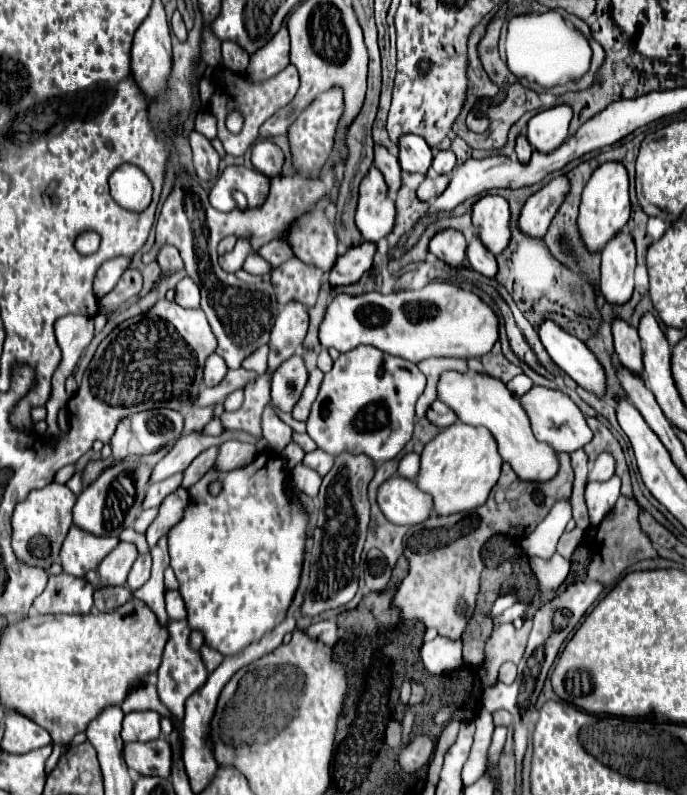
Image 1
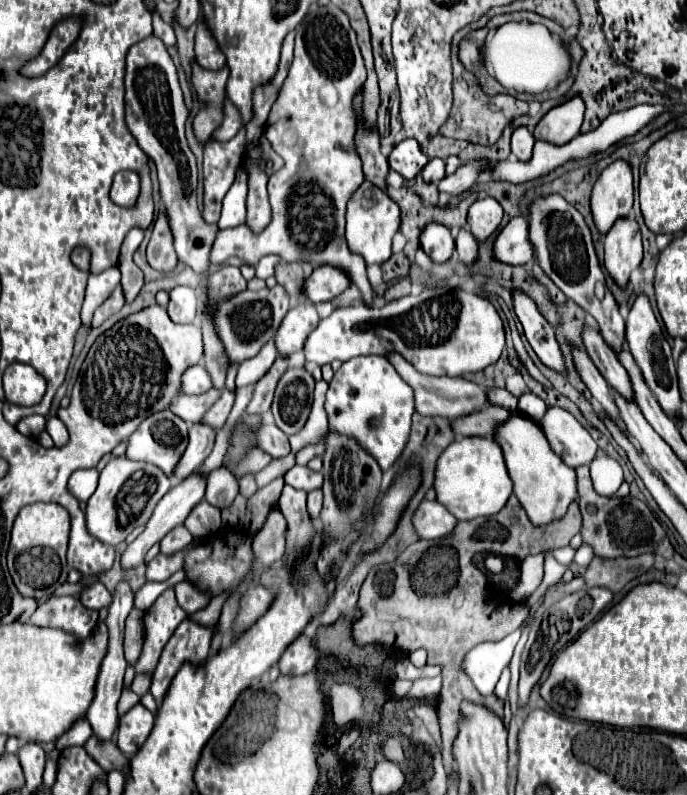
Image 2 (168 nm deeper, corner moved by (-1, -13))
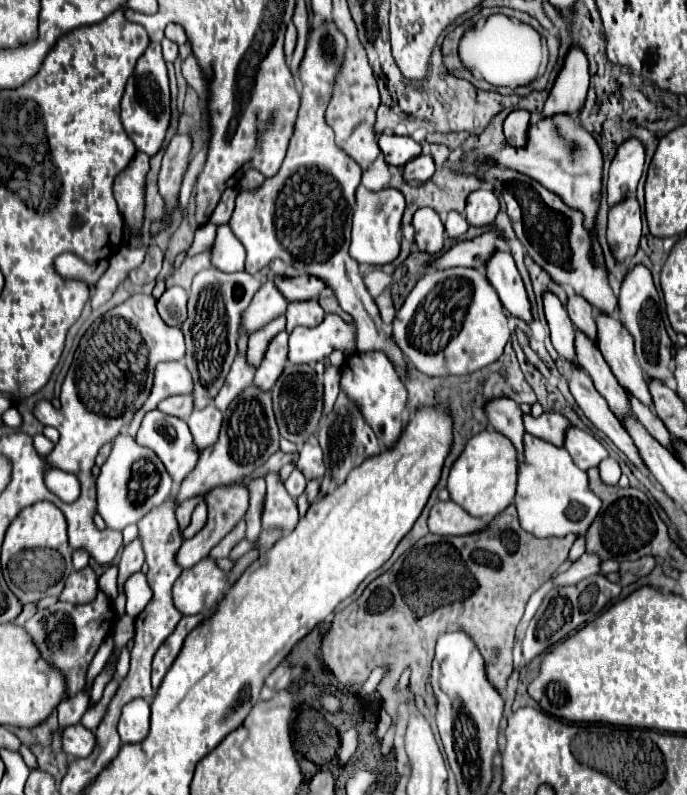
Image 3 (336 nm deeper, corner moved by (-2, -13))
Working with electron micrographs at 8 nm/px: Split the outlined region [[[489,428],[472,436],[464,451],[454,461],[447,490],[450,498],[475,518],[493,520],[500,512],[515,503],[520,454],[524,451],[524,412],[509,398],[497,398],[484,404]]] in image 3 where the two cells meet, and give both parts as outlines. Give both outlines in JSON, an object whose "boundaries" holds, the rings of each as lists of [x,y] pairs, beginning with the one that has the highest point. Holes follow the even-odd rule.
{"boundaries":[[[[497,398],[484,404],[485,414],[488,416],[489,428],[504,434],[516,447],[517,453],[524,451],[524,412],[521,406],[509,398]]],[[[490,428],[472,436],[465,445],[450,470],[447,490],[451,500],[470,516],[491,521],[515,503],[520,454],[511,440]]]]}

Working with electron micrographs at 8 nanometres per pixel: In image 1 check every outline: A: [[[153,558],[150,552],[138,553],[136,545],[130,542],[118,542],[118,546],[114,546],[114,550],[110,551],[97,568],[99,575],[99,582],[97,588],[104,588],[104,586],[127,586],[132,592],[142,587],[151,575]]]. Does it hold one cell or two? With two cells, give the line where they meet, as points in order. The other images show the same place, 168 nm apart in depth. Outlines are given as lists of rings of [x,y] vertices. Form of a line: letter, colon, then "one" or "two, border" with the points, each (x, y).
A: two, border (138, 553), (127, 573), (125, 585)

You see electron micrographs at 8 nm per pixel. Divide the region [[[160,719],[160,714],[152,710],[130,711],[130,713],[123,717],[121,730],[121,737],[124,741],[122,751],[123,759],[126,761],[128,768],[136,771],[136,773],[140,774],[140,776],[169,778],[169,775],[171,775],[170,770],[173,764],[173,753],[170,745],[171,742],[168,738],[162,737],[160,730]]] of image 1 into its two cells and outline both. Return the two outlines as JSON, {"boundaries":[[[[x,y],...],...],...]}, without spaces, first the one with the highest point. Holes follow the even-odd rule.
{"boundaries":[[[[130,711],[123,717],[121,737],[124,742],[154,741],[162,737],[160,714],[156,711]]],[[[159,737],[154,741],[124,742],[123,759],[129,769],[140,776],[169,778],[173,753],[168,738]]]]}

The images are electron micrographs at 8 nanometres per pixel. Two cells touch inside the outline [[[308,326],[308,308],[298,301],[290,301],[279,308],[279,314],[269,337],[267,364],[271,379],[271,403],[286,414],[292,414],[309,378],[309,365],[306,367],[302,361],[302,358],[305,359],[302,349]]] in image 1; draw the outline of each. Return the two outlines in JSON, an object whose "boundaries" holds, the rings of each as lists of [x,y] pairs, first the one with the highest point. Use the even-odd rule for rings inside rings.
{"boundaries":[[[[290,301],[279,308],[269,337],[268,371],[270,379],[277,367],[294,354],[302,353],[309,326],[308,308],[298,301]]],[[[302,353],[292,355],[280,367],[277,367],[271,378],[271,403],[277,409],[286,412],[286,414],[292,414],[292,410],[294,410],[294,406],[300,400],[300,396],[302,396],[303,389],[309,378],[309,365],[306,367],[302,358],[305,359]]]]}

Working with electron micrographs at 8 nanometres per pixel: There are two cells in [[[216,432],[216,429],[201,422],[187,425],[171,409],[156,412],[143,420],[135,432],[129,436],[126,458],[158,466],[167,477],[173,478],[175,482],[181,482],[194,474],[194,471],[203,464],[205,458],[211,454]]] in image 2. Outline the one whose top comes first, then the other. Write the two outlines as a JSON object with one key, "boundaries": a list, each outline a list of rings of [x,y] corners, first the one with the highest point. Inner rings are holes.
{"boundaries":[[[[171,409],[156,412],[143,420],[135,432],[129,436],[126,458],[158,466],[167,477],[172,478],[175,465],[178,464],[188,445],[188,427],[189,425],[183,419],[179,419]]],[[[197,422],[188,427],[188,445],[175,465],[172,478],[175,482],[185,480],[194,471],[203,464],[205,458],[211,454],[214,444],[216,429],[207,426],[201,422]]]]}

